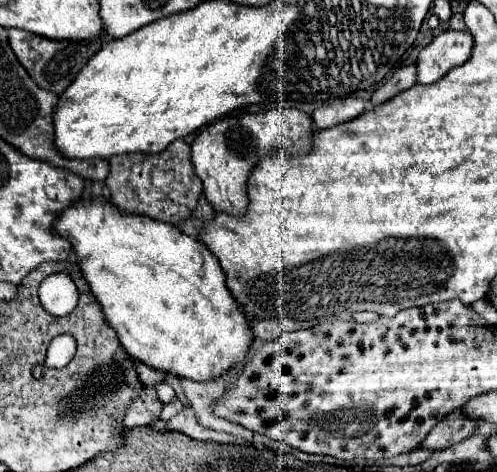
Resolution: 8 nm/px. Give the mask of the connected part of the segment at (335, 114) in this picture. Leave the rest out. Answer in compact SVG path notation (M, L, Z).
M358 97L348 99L336 99L330 105L324 105L312 113L312 121L318 129L328 129L332 125L340 125L344 121L352 121L354 117L360 117L360 113L366 111L366 101Z

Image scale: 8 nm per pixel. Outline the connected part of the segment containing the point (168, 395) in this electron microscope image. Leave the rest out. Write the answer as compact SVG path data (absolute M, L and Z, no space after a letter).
M168 383L156 385L156 393L158 393L158 397L160 397L162 403L172 403L176 399L176 393L174 393L174 389Z

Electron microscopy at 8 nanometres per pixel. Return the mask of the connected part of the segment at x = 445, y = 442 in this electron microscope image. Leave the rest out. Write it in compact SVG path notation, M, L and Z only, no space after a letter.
M454 411L432 429L432 433L424 439L422 447L446 449L446 447L470 437L474 433L474 429L476 429L476 419L470 419L462 411Z

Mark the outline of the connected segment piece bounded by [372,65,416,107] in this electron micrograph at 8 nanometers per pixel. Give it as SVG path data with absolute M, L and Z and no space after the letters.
M416 65L400 67L398 71L392 73L392 77L382 83L382 95L372 95L372 105L382 105L384 101L390 101L396 93L412 87L416 83Z

